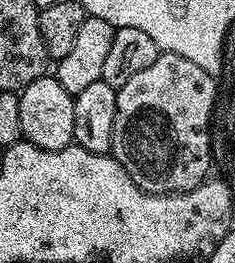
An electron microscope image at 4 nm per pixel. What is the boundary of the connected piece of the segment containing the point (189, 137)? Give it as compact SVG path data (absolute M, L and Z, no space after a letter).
M160 53L149 69L141 69L141 73L129 77L129 81L117 89L110 155L123 166L129 177L133 177L142 191L154 195L176 195L201 186L208 178L207 170L213 167L211 115L215 109L216 94L216 76L205 73L201 65L193 65L189 57Z

